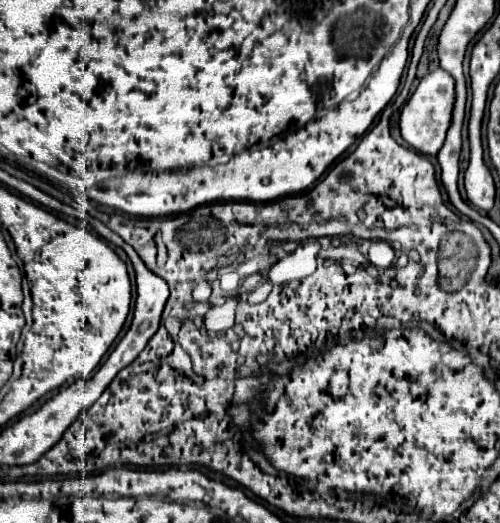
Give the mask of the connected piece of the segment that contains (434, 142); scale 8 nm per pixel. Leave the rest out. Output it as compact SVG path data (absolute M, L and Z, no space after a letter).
M436 69L424 75L400 113L400 133L404 141L416 151L434 157L440 151L446 131L450 127L452 107L454 107L454 79L444 69Z

